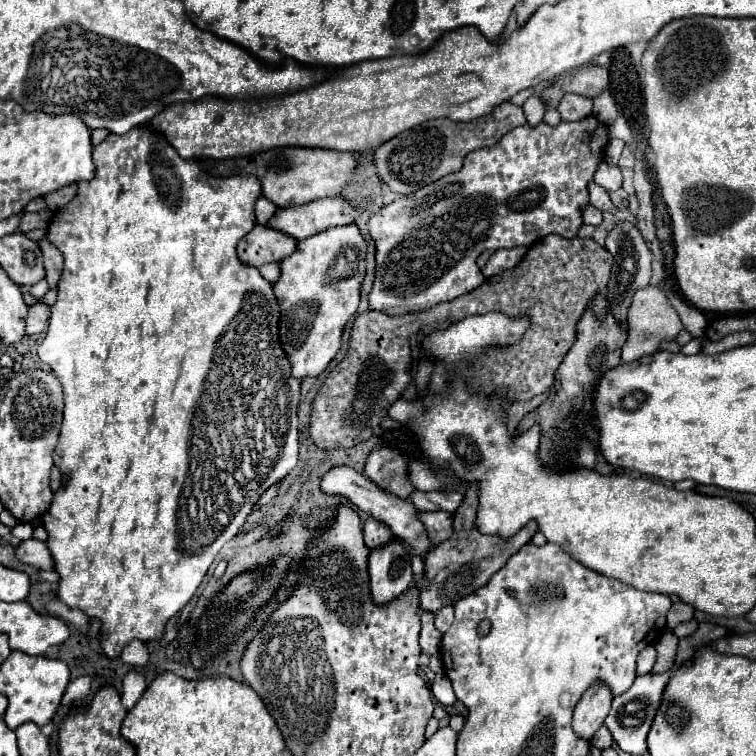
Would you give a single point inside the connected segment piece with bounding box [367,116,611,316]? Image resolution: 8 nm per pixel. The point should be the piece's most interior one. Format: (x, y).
(535, 181)

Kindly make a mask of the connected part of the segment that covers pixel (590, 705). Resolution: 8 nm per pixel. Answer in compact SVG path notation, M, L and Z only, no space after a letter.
M599 682L599 686L591 686L591 690L587 690L587 694L577 702L573 714L573 730L581 740L591 740L603 726L611 708L611 700L611 692Z

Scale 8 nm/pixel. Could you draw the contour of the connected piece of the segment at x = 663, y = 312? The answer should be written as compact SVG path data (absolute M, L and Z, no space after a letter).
M645 286L635 292L631 308L628 309L627 324L629 336L621 349L621 362L637 362L639 358L657 352L655 346L659 346L661 340L675 340L675 336L683 328L677 312L671 308L657 286Z

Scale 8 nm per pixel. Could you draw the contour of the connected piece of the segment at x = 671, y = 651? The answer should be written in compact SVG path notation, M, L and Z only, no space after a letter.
M665 630L655 640L655 648L657 648L659 656L657 656L657 662L653 666L653 672L665 672L675 662L675 654L677 654L677 638L675 638L675 634L671 630Z

